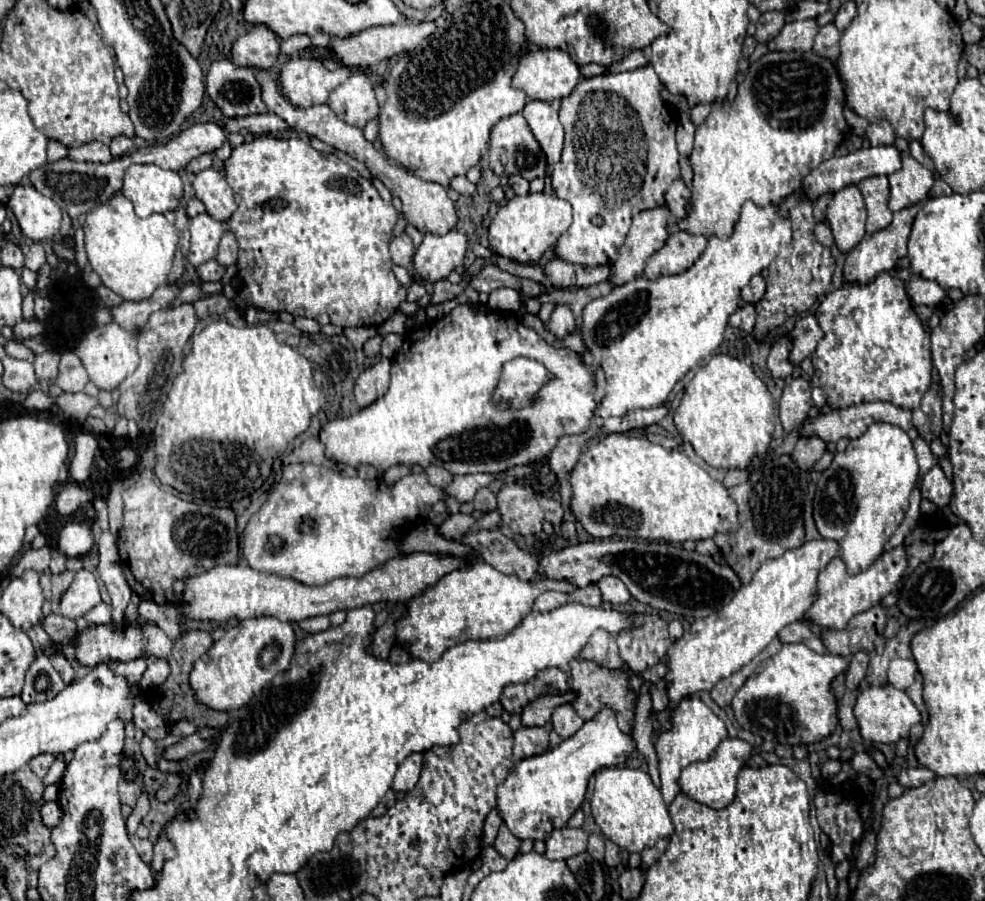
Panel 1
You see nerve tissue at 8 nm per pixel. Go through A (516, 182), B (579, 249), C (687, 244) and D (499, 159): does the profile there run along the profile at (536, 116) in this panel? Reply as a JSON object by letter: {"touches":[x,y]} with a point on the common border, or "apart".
{"A":"apart","B":{"touches":[564,139]},"C":"apart","D":{"touches":[536,139]}}

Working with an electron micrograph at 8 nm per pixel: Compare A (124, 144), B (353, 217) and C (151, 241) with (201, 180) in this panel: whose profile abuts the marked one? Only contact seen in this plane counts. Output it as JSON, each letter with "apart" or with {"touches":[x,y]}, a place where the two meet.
{"A":"apart","B":{"touches":[233,195]},"C":"apart"}

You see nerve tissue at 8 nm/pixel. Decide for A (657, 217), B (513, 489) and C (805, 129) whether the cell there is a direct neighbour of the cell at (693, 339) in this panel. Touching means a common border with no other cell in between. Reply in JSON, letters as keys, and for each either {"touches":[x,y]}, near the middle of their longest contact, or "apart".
{"A":{"touches":[627,282]},"B":"apart","C":{"touches":[739,215]}}

